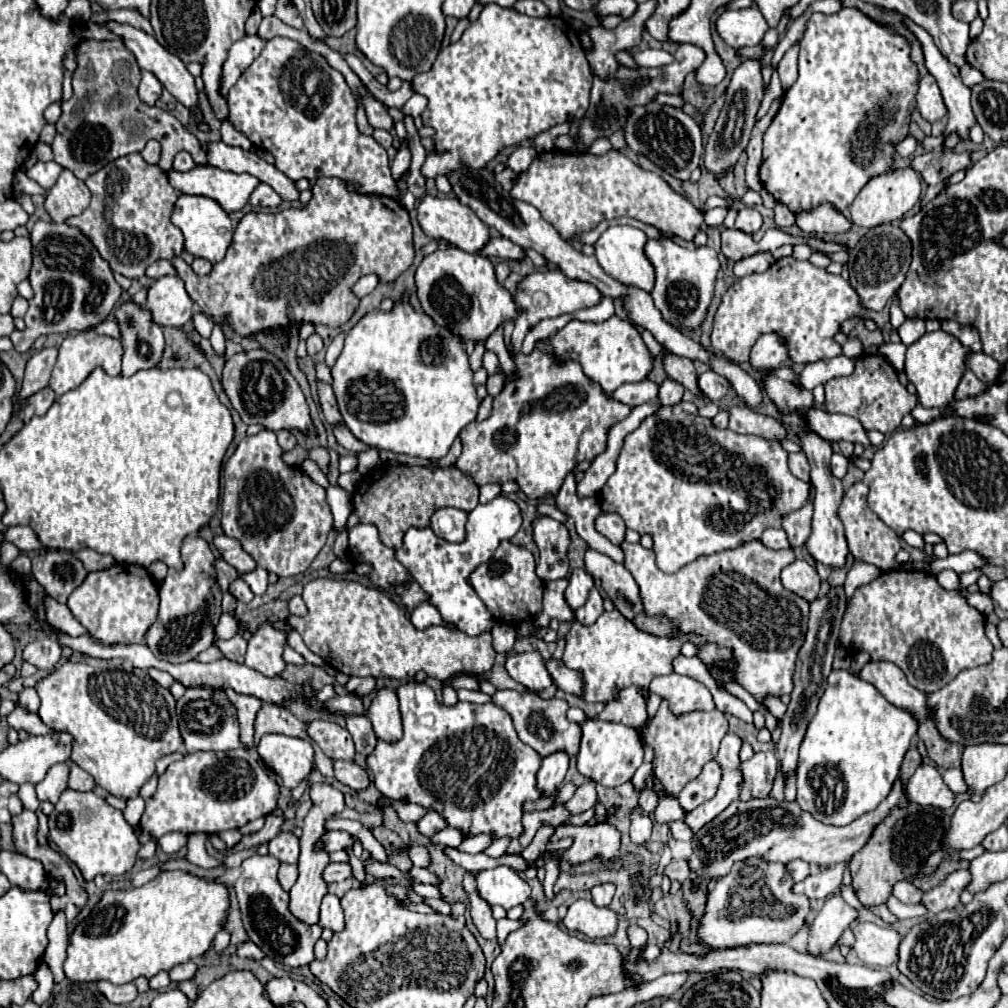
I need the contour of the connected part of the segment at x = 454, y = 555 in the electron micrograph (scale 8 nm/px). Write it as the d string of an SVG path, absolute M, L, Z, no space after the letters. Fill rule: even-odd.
M499 495L485 505L477 505L467 519L467 535L461 543L449 543L437 539L429 527L409 527L403 535L403 545L395 549L397 561L409 571L409 575L427 593L429 603L439 609L447 623L453 623L459 631L475 637L483 629L493 627L493 617L469 583L469 575L481 565L491 561L501 539L511 539L521 527L521 511L517 503Z

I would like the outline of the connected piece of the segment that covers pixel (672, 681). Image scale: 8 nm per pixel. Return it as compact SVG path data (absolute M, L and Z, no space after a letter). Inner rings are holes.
M679 673L659 675L651 681L649 691L657 693L661 699L667 699L673 713L715 709L709 689L689 675L679 675Z

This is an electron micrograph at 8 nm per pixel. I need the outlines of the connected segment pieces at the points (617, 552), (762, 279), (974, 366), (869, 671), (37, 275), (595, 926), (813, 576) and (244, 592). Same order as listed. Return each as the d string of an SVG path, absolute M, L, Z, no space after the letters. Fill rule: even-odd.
M569 473L559 495L555 497L557 509L565 511L575 519L577 533L587 541L587 545L595 551L601 551L609 555L613 561L623 563L623 551L615 545L611 545L603 535L595 531L595 519L599 517L601 509L593 499L579 499L575 497L575 473Z
M783 257L765 273L747 275L727 289L715 313L711 345L737 363L737 359L749 359L749 351L759 335L779 331L789 339L789 357L793 363L821 361L841 353L833 335L839 331L841 321L853 315L861 315L861 309L849 281L809 261Z
M969 353L967 355L967 367L987 385L991 385L991 381L995 381L995 377L999 375L1001 363L997 363L995 359L991 359L985 353Z
M869 661L857 673L859 679L873 683L893 705L909 709L915 713L917 721L927 717L927 695L917 691L907 683L903 671L889 661Z
M37 221L31 229L33 243L33 267L31 267L31 287L35 291L25 313L25 331L13 331L11 341L19 353L31 349L37 337L69 331L85 331L99 325L117 305L121 297L121 287L113 279L109 263L99 255L91 239L77 227L67 223L47 223Z
M579 899L569 905L563 925L569 931L579 931L591 939L603 939L615 933L617 915L607 907L597 907L593 901Z
M797 559L795 563L791 563L783 569L781 571L781 581L789 591L801 595L807 601L815 601L817 595L819 595L821 579L819 579L815 567L811 567L803 559Z
M241 579L233 581L233 583L231 583L231 587L229 587L229 591L231 591L231 593L237 597L237 601L241 601L241 603L249 603L249 601L253 599L253 593L251 593L249 585L247 585L247 583L243 583Z

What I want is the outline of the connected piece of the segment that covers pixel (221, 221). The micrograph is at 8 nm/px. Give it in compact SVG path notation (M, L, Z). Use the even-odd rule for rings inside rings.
M181 195L171 213L171 221L181 229L183 237L185 237L185 249L193 257L201 257L211 263L219 263L225 257L225 253L233 241L233 223L229 219L229 215L223 211L223 207L217 201L213 201L209 197Z

